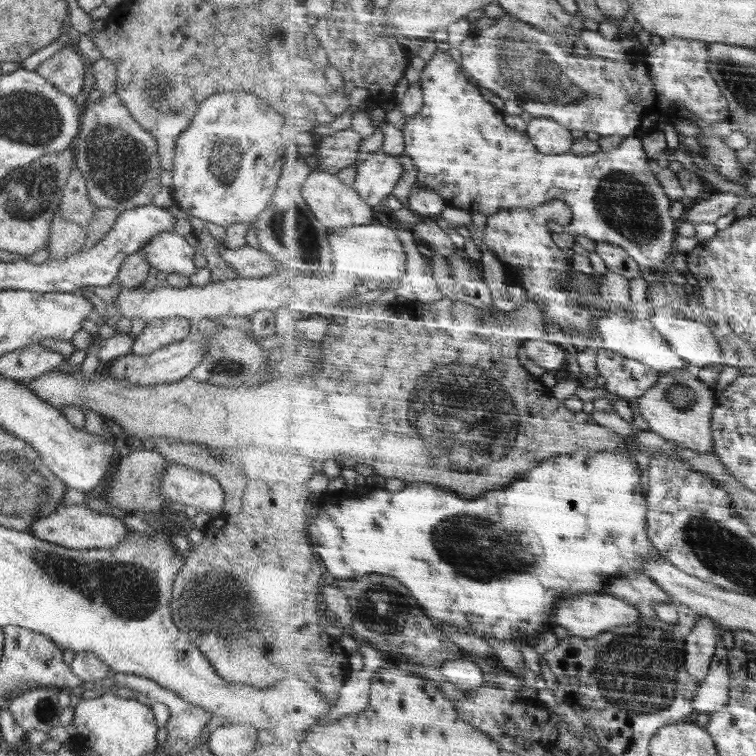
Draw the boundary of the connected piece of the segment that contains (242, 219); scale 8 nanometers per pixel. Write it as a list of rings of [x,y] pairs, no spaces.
[[[244,91],[212,94],[200,103],[190,126],[176,140],[172,198],[188,216],[206,220],[209,227],[253,223],[272,200],[283,164],[290,159],[298,161],[310,149],[311,137],[310,126],[296,107],[279,112],[265,100]]]

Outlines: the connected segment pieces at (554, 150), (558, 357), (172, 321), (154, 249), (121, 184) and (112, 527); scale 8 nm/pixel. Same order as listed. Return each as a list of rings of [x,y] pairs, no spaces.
[[[550,117],[533,118],[527,133],[546,154],[564,154],[573,150],[576,138],[570,128]]]
[[[530,340],[524,342],[523,347],[526,355],[547,371],[569,367],[571,364],[570,352],[554,342]]]
[[[170,318],[150,322],[142,334],[132,342],[131,352],[140,356],[148,356],[154,350],[186,340],[190,337],[191,322],[184,318]]]
[[[172,232],[154,234],[150,242],[142,246],[150,267],[160,272],[182,274],[191,277],[199,270],[196,268],[194,249],[183,236]]]
[[[114,92],[98,100],[82,100],[85,110],[82,114],[78,139],[76,140],[76,164],[77,168],[86,177],[86,188],[88,197],[95,206],[102,206],[124,212],[130,208],[152,204],[152,198],[160,192],[160,153],[158,153],[158,141],[144,130],[130,114],[130,111],[122,99]]]
[[[63,503],[52,514],[32,522],[28,532],[45,542],[64,546],[68,549],[90,550],[116,547],[127,538],[129,530],[124,522],[121,522],[118,517],[110,515],[107,511],[98,512],[83,504],[66,505]]]

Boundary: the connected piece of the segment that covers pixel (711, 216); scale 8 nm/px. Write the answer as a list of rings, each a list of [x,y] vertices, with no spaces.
[[[716,192],[690,206],[686,222],[698,226],[718,222],[722,216],[734,212],[742,204],[742,196],[736,192]]]

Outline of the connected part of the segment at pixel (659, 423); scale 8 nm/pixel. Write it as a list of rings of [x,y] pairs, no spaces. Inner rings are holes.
[[[694,369],[660,370],[658,373],[662,373],[660,382],[650,388],[643,398],[636,400],[643,418],[650,424],[650,430],[678,442],[678,446],[692,448],[701,454],[714,452],[716,439],[713,424],[718,403],[714,386],[702,381]]]

